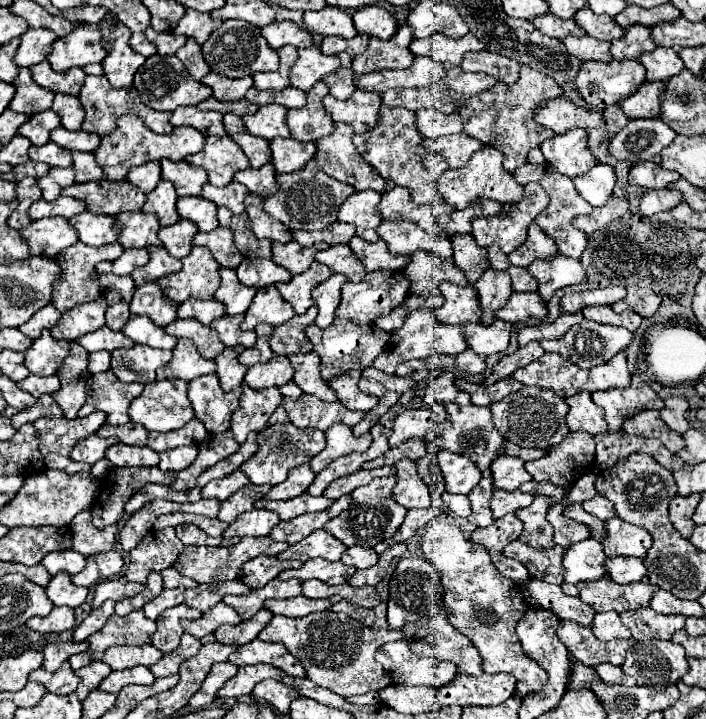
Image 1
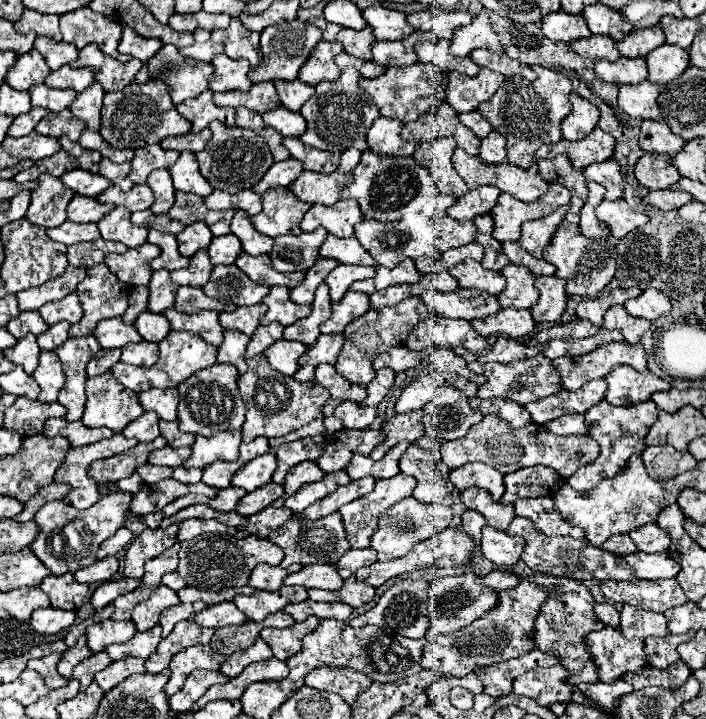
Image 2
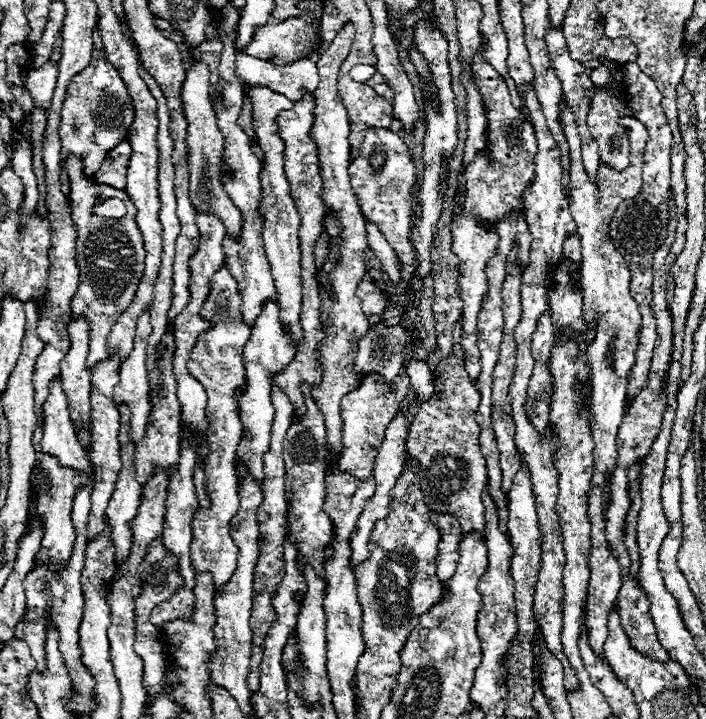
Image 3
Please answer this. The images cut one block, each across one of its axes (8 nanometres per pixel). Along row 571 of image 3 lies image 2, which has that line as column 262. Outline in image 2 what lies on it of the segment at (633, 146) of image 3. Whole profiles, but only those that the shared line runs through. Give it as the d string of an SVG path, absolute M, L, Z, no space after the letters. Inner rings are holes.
M285 586L280 590L268 592L268 590L256 590L252 596L236 596L236 606L246 614L246 620L252 622L261 622L274 612L282 610L286 604L290 602L304 602L306 596L306 588L302 586Z

